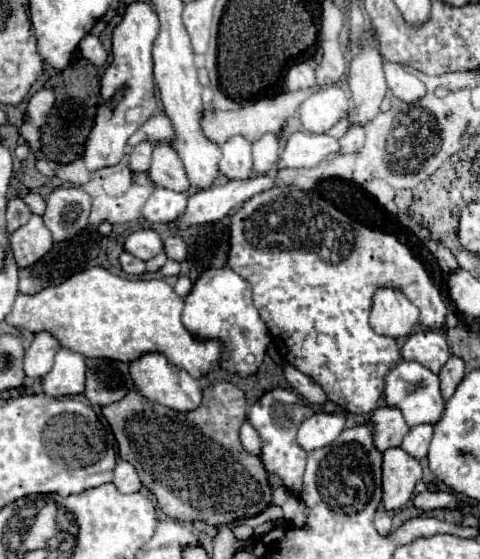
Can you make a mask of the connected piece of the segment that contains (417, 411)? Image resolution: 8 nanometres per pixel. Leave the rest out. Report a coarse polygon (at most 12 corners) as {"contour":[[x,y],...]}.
{"contour":[[402,360],[384,378],[384,400],[408,426],[444,410],[438,376]]}

